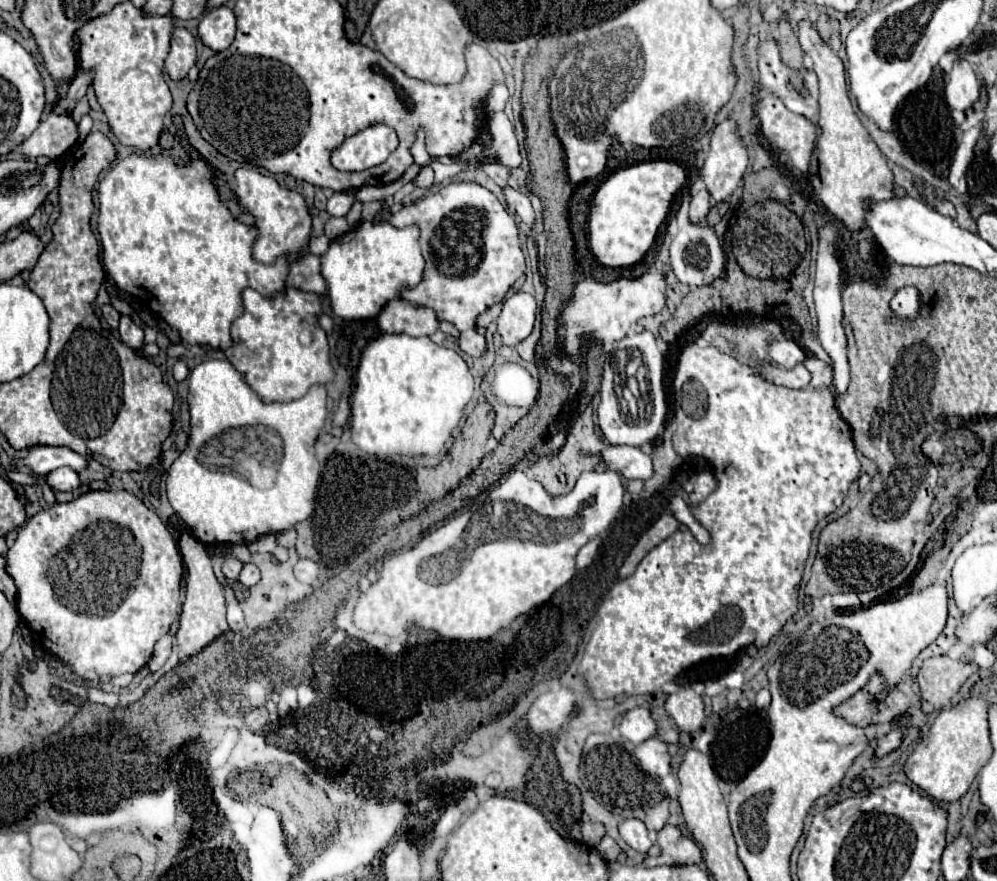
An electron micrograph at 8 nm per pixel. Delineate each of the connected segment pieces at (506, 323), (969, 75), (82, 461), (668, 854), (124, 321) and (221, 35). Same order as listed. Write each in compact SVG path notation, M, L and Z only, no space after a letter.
M517 291L513 297L509 297L497 319L497 331L501 335L501 341L509 347L515 347L523 339L527 339L533 331L535 313L537 305L533 295Z
M959 59L953 63L953 71L949 75L949 83L945 87L945 99L949 107L967 111L975 105L981 93L981 83L973 71L973 67L965 61Z
M37 445L29 449L29 455L23 459L27 467L31 467L37 475L49 475L51 471L59 467L71 467L75 471L83 471L87 465L87 459L69 447L49 447L49 445Z
M665 825L657 833L657 843L661 847L661 855L657 857L659 865L701 863L701 849L693 839L685 837L677 825Z
M129 315L121 317L119 333L121 333L121 339L133 349L139 349L143 345L143 329Z
M215 7L207 11L199 23L199 39L213 51L225 51L235 37L235 15L227 7Z

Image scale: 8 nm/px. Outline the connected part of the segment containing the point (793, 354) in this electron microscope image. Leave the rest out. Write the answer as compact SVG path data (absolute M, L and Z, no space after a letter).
M789 339L771 341L769 343L769 355L779 367L785 367L785 369L793 369L797 363L805 361L803 349L795 341L789 341Z

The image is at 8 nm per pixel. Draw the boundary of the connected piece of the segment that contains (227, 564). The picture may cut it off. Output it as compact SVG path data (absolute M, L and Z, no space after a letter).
M225 557L225 561L223 561L223 573L225 573L225 577L229 581L235 581L241 569L243 569L243 561L239 561L235 557Z

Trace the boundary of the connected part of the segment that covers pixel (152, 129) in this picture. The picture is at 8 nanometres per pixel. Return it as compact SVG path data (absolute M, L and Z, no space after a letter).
M131 1L119 3L113 11L89 19L83 27L75 31L75 41L79 45L79 69L93 71L93 89L99 105L103 107L111 131L123 145L137 147L139 151L153 151L159 145L159 135L163 129L163 117L171 109L171 93L163 79L163 63L169 55L169 39L173 33L171 15L147 15L145 9L135 7Z

